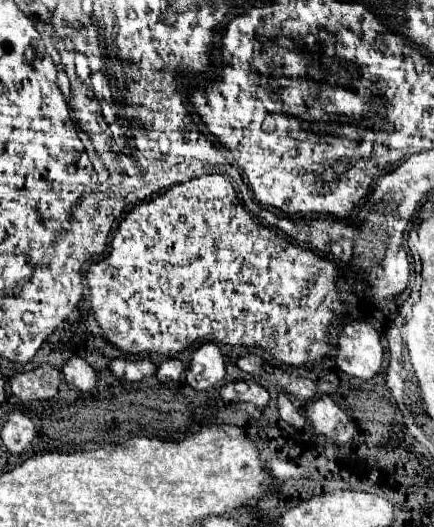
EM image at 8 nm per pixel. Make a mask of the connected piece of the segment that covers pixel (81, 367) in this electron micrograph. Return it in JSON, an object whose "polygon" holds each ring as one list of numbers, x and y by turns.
{"polygon":[[72,357,66,361,66,365,62,367,64,379,68,383,68,387,80,389,80,391,90,391,98,385,98,375,94,371,94,367,84,361,82,357]]}

